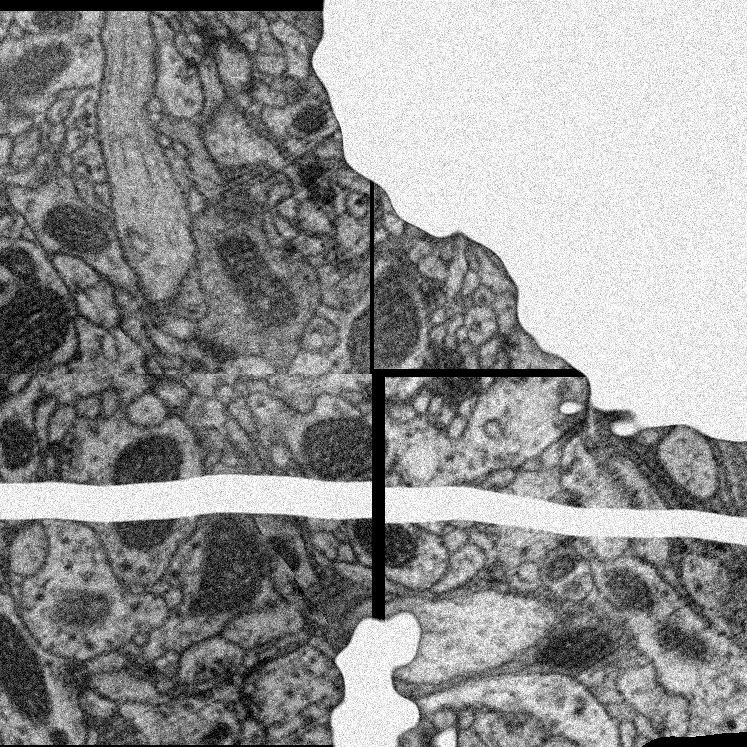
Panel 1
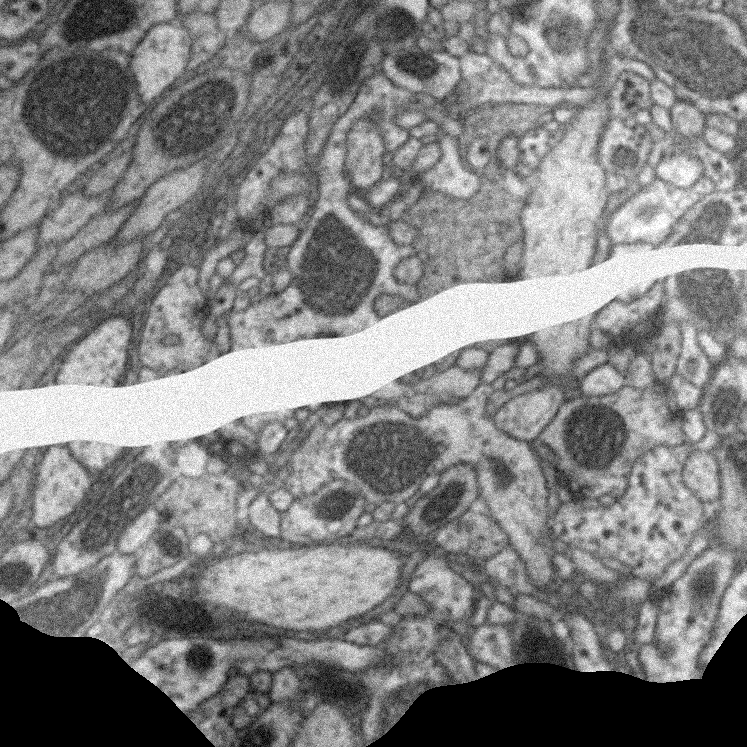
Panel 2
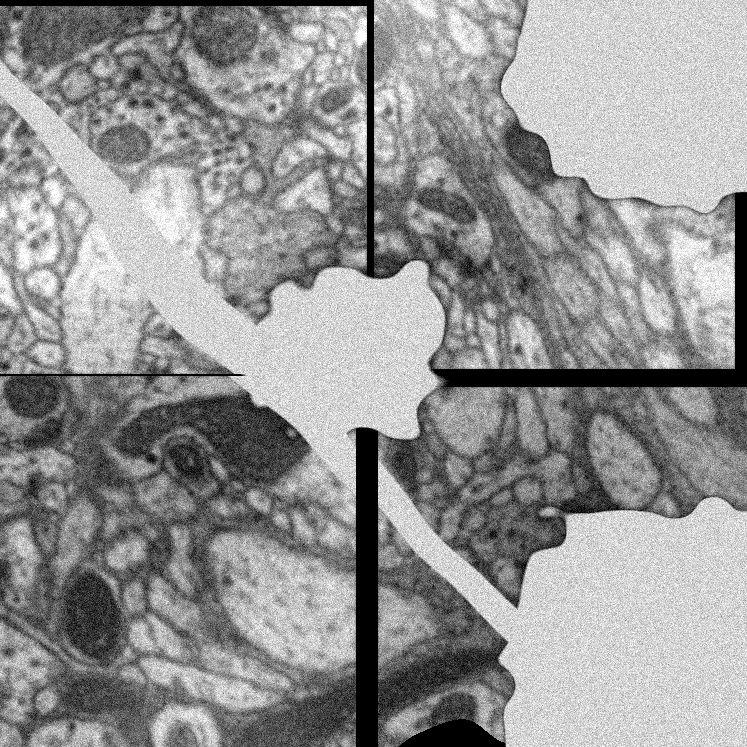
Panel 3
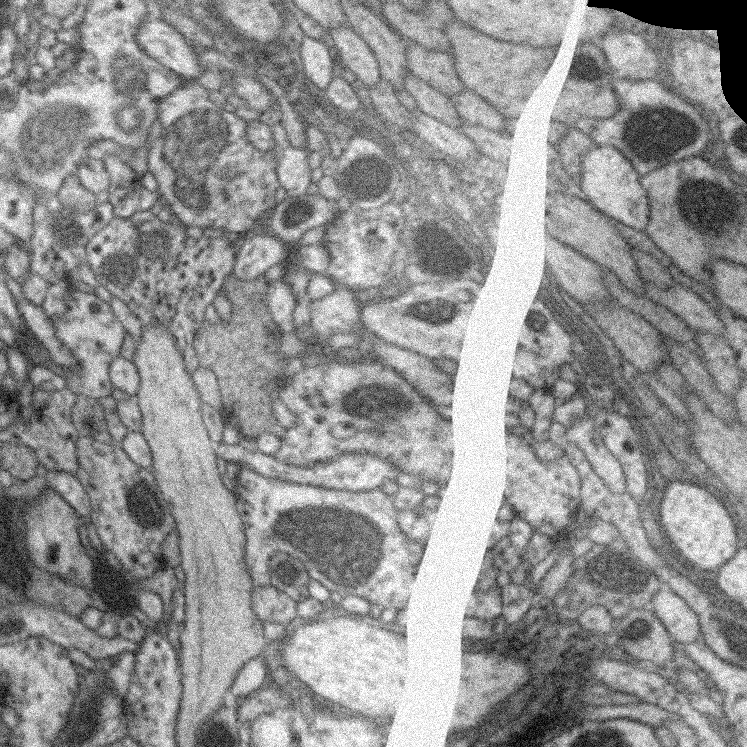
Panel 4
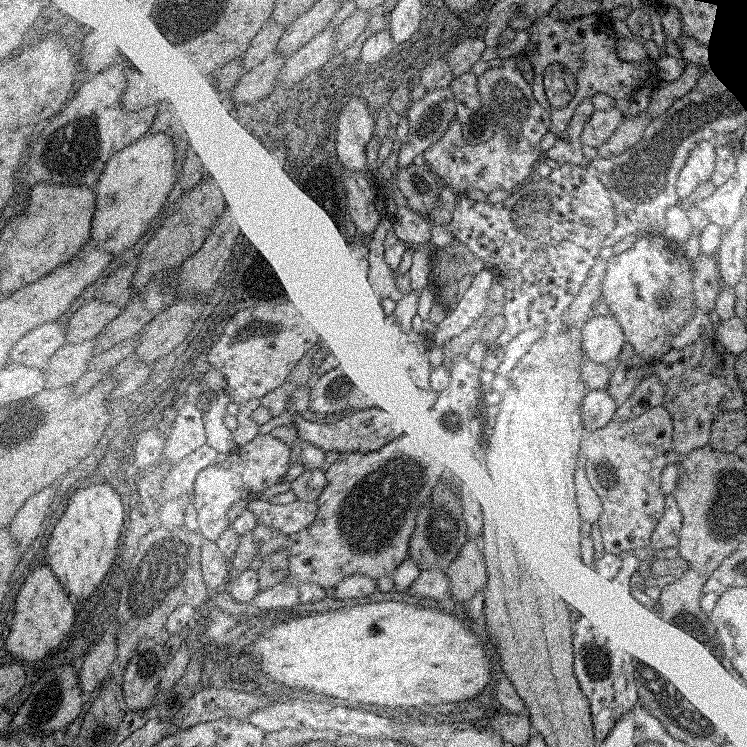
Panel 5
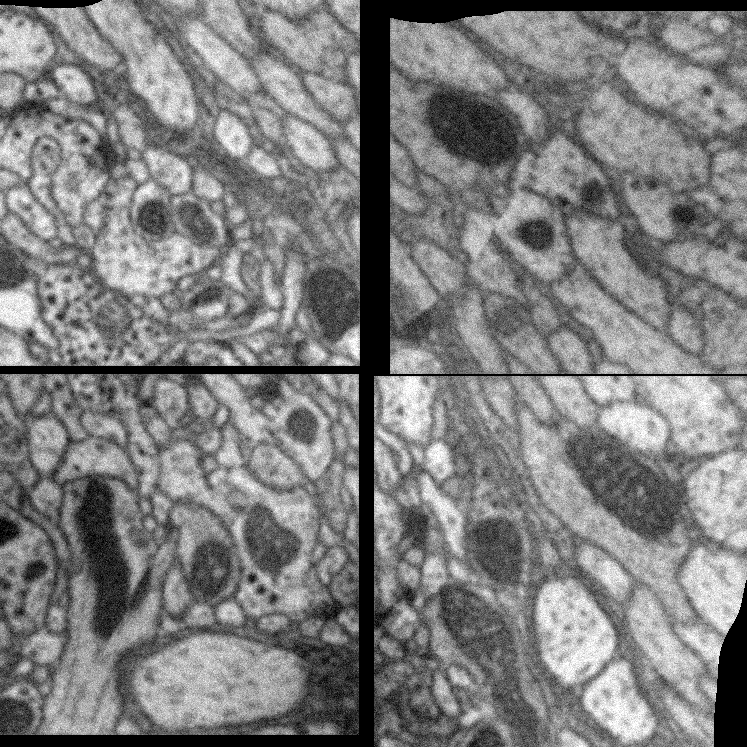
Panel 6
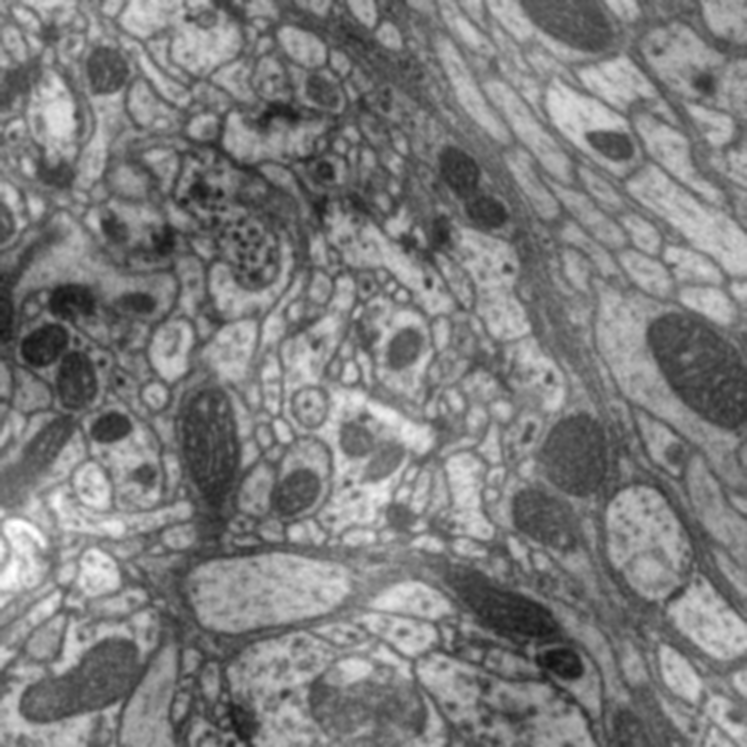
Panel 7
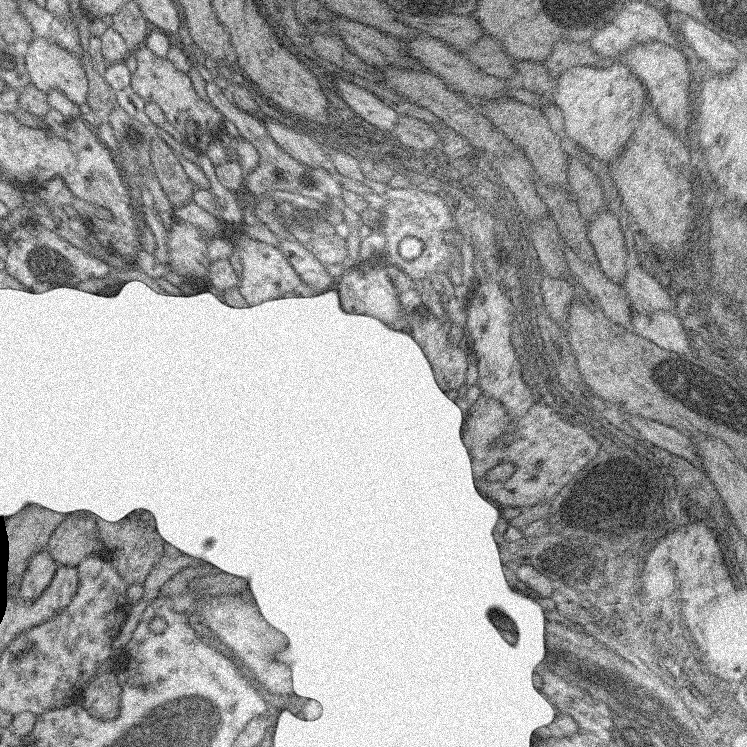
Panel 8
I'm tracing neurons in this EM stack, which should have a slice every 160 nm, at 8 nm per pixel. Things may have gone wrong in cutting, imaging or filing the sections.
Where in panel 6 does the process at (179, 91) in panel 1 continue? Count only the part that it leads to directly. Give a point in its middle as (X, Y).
(124, 263)

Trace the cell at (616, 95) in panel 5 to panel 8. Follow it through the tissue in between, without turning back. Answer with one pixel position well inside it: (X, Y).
(174, 93)

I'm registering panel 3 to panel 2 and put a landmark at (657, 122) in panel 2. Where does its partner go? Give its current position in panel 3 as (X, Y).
(97, 96)

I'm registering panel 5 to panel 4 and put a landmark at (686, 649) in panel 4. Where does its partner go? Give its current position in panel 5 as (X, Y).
(105, 681)

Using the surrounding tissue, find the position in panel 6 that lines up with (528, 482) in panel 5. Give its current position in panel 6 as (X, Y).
(113, 579)

